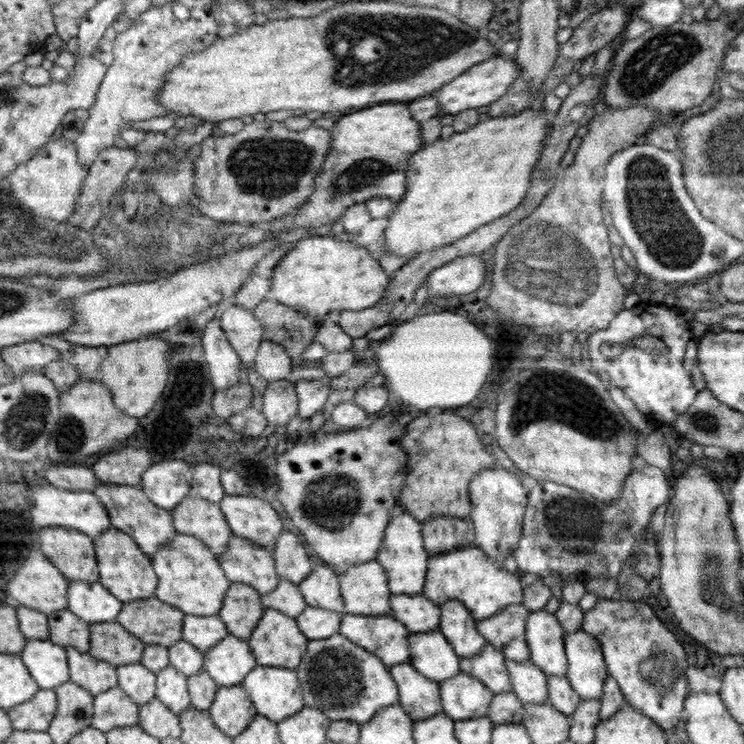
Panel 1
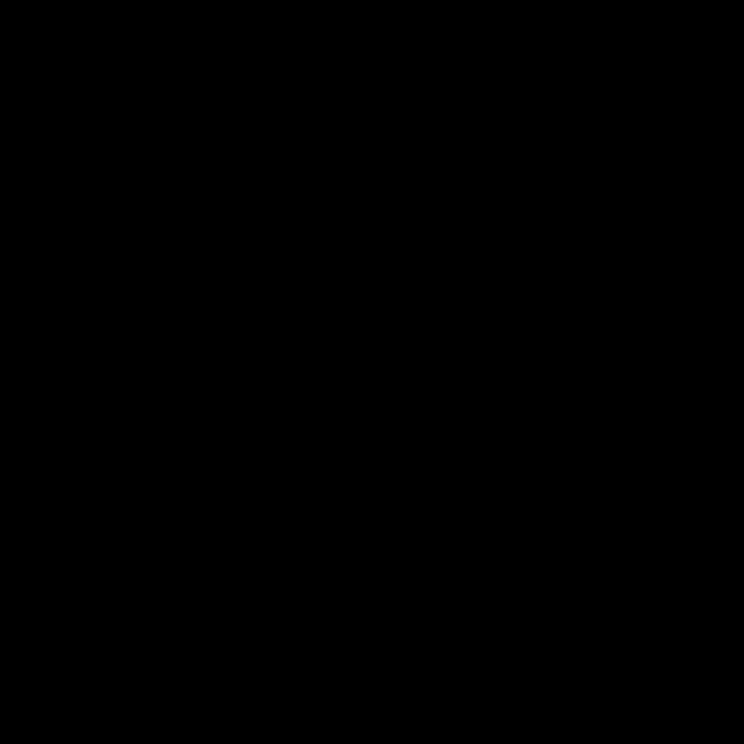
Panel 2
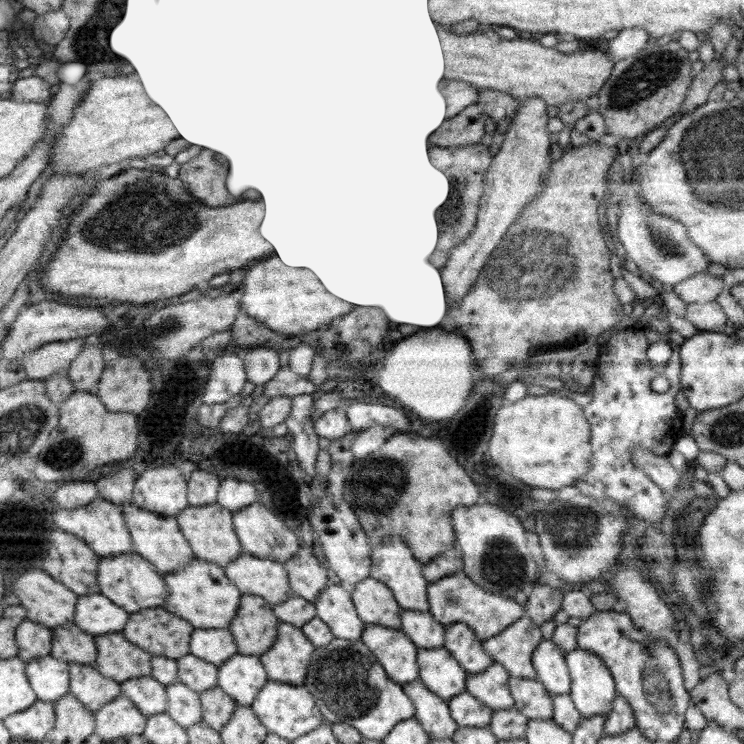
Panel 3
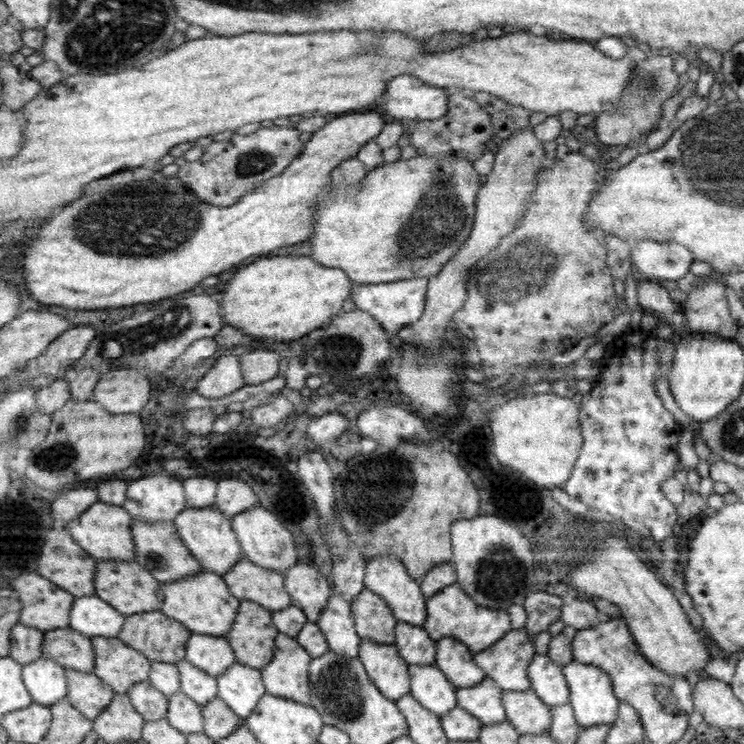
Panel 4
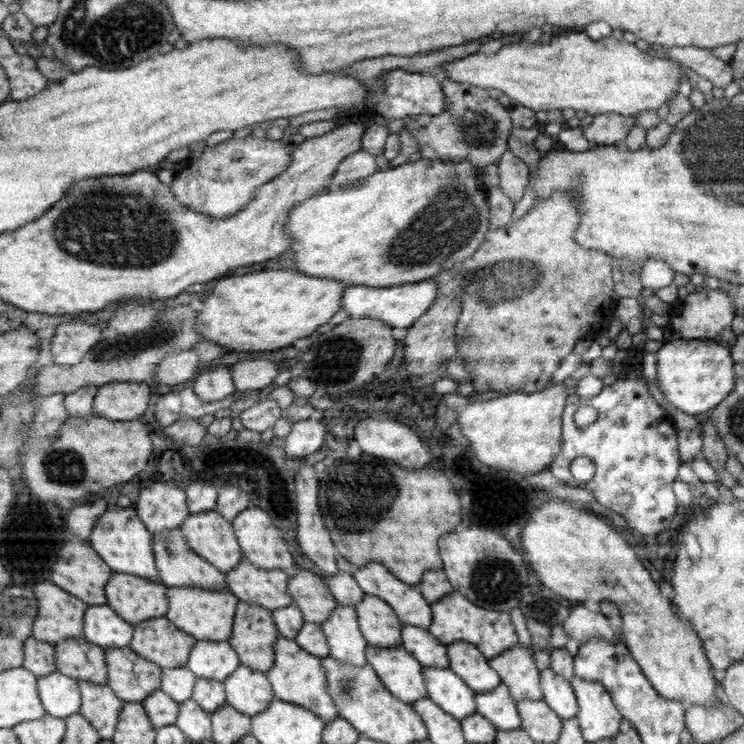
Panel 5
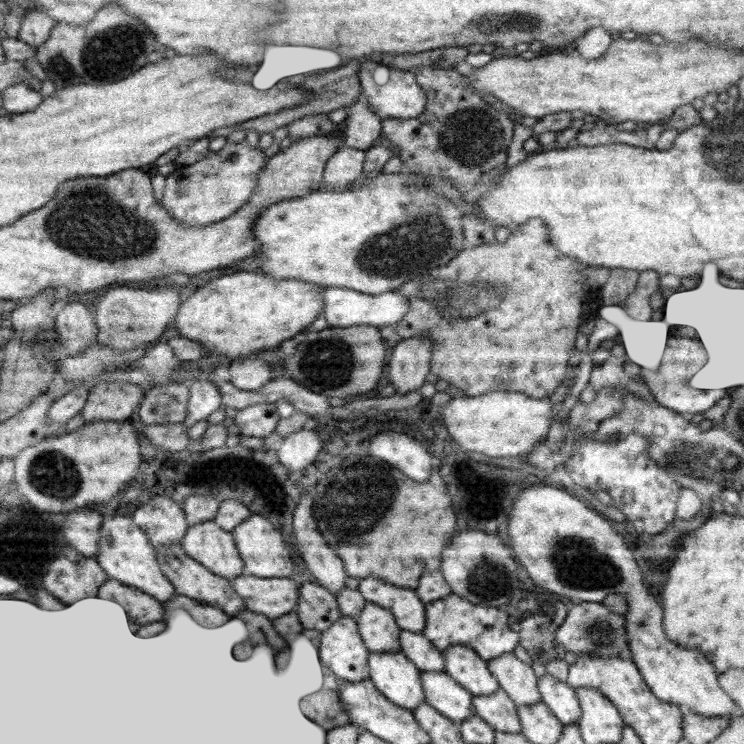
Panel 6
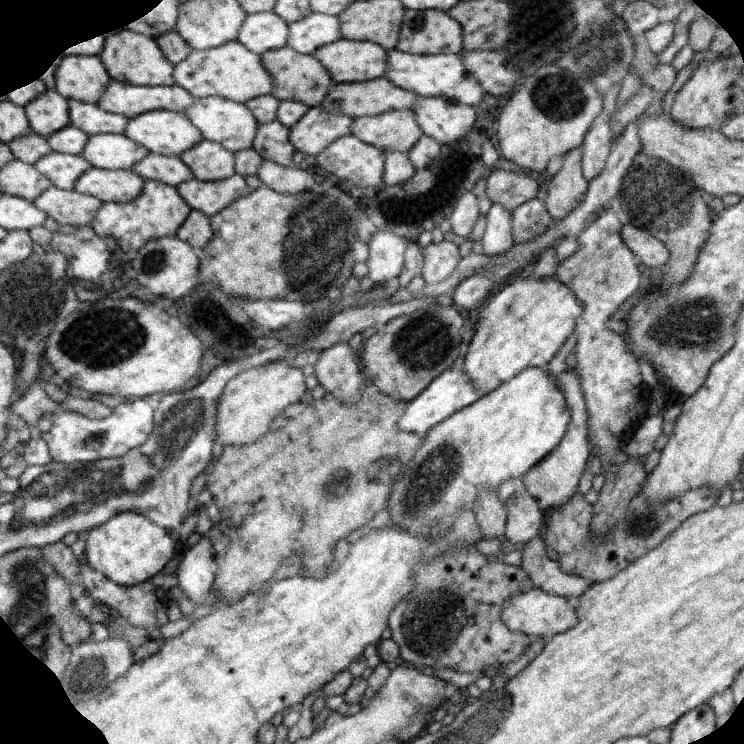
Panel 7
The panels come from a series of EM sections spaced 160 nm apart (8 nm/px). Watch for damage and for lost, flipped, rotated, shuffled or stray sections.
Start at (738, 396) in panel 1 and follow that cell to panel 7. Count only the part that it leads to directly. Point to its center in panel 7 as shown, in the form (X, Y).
(128, 550)

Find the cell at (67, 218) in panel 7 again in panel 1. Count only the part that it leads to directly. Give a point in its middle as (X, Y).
(507, 631)

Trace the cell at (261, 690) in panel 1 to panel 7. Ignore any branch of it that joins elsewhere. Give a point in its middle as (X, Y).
(209, 19)

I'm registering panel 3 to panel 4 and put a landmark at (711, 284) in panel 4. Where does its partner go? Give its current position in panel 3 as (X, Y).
(709, 288)

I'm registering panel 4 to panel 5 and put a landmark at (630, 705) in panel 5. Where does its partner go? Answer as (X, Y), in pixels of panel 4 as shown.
(632, 698)

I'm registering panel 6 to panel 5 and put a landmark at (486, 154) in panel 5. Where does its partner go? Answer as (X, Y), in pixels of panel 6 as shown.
(476, 162)

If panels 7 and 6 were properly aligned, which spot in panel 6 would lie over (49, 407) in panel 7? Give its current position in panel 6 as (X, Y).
(653, 535)

